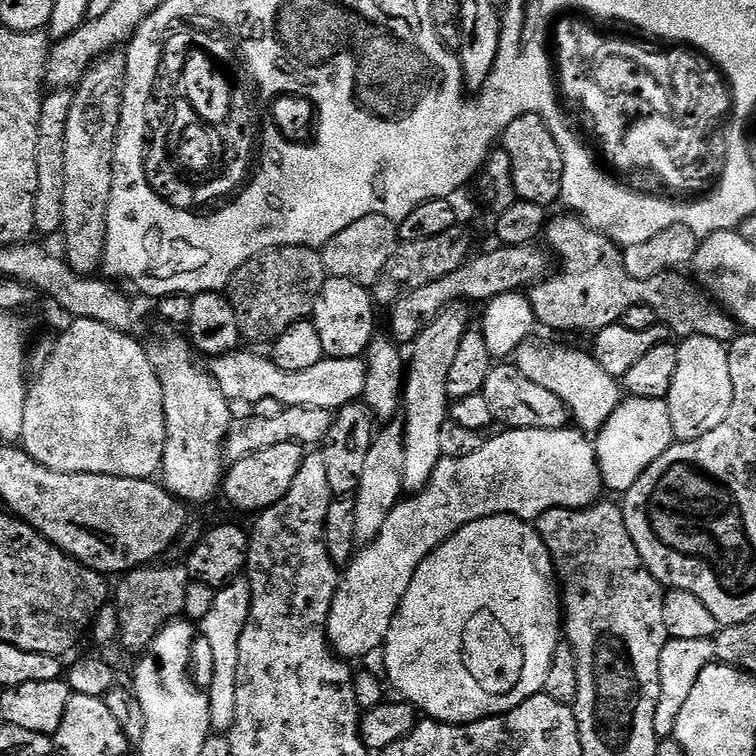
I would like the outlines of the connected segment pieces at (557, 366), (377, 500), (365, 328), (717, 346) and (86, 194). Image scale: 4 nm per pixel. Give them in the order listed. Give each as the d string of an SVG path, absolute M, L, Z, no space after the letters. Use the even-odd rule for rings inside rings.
M526 339L522 342L522 346L518 346L518 350L514 353L516 368L522 370L522 374L526 374L526 378L530 378L530 382L538 382L538 386L542 386L545 390L551 390L553 394L558 394L558 398L562 398L562 402L568 407L568 415L579 431L585 434L599 432L601 426L608 421L610 414L614 414L614 410L621 402L621 381L615 376L606 374L606 370L602 370L602 366L598 366L591 351L579 352L578 349L567 348L564 344L551 344L548 340L536 339Z
M388 422L372 437L370 454L362 469L362 482L356 487L354 499L354 538L357 545L369 544L376 539L378 530L390 514L390 510L402 499L402 450L404 449L404 426L400 422Z
M329 275L322 290L312 303L310 319L318 330L325 357L330 360L338 358L360 358L367 353L368 343L372 340L376 328L377 305L374 296L367 287L350 278ZM376 328L376 329L375 329Z
M689 336L681 339L676 353L678 370L674 370L674 382L670 382L666 399L672 435L677 441L683 442L702 438L702 434L710 434L710 430L726 422L730 402L734 402L734 382L730 382L728 349L714 338Z
M113 50L92 63L72 92L70 118L66 118L60 232L64 236L63 259L80 276L95 277L104 262L108 195L114 182L116 136L120 132L120 111L127 80L128 56L123 51Z

